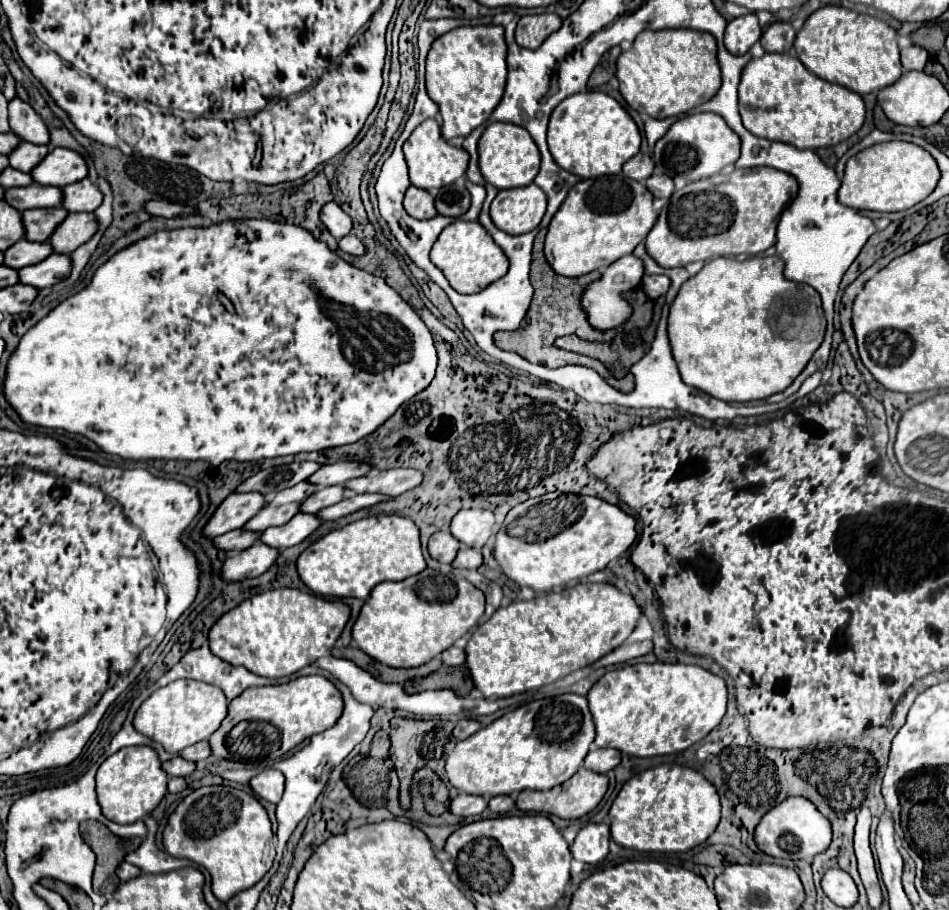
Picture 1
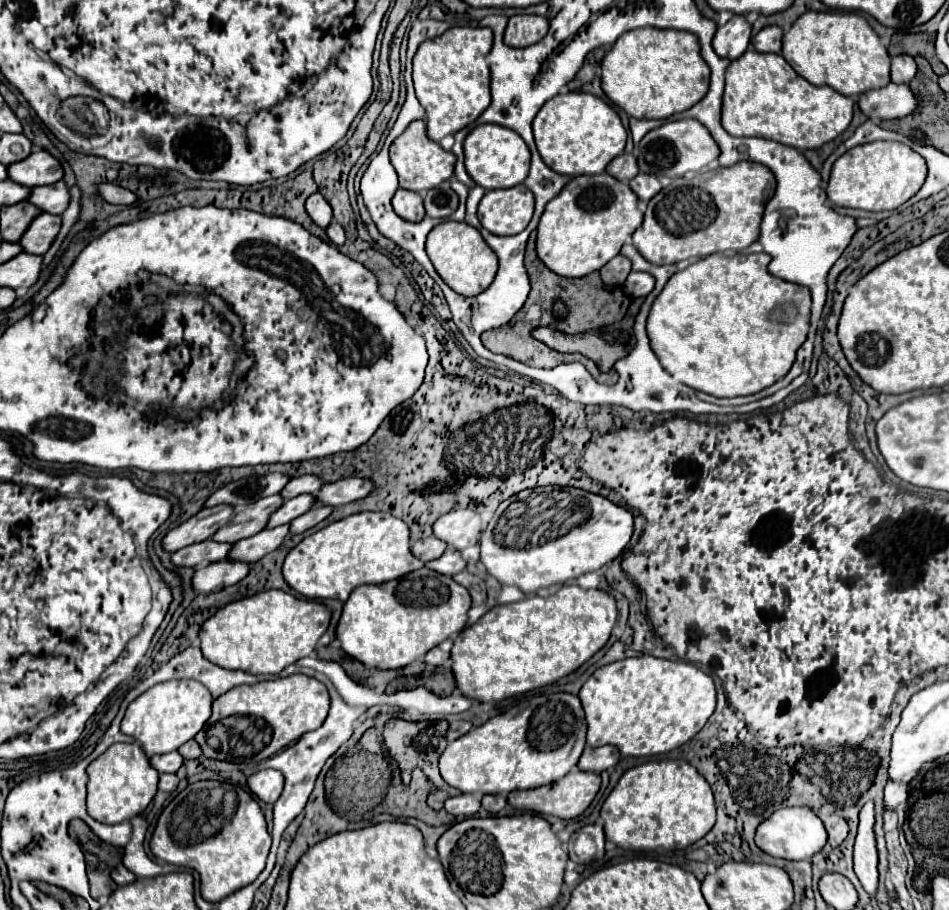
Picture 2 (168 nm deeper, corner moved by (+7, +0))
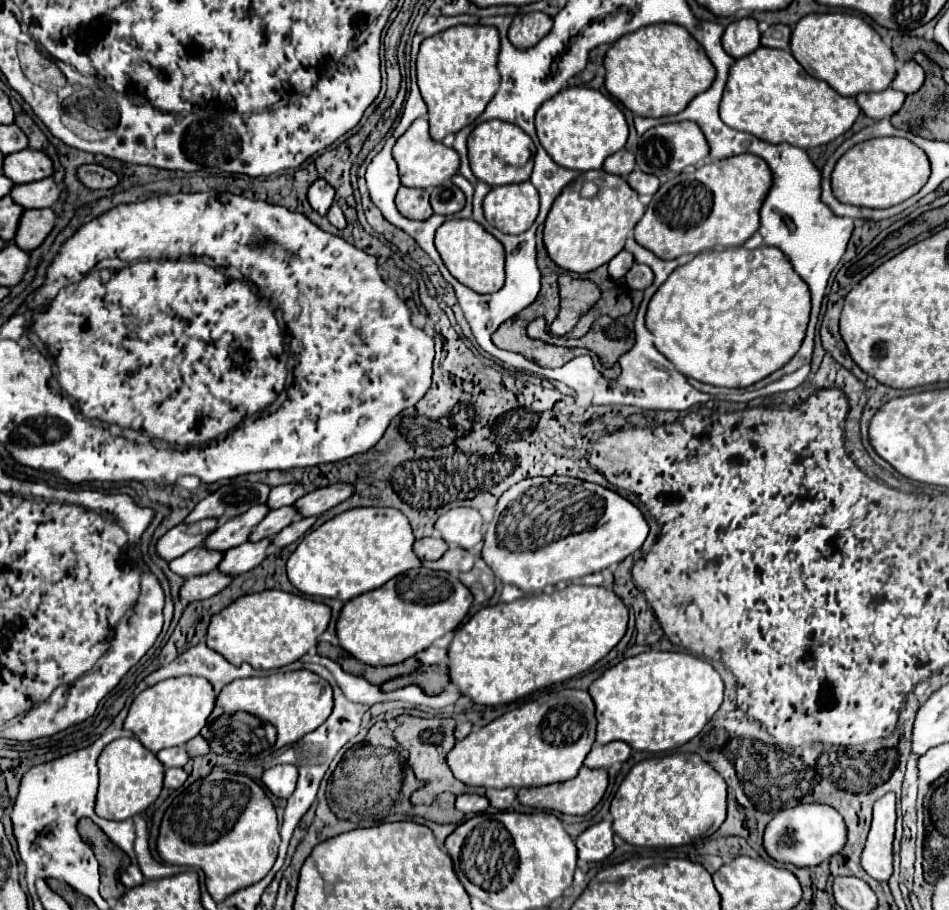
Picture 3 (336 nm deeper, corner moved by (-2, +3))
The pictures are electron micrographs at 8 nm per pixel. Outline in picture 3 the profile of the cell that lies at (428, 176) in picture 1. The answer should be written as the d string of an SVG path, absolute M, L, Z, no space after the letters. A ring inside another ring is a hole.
M425 119L413 121L413 125L397 139L393 145L393 159L399 165L399 179L405 187L419 187L427 189L443 183L445 179L453 177L459 169L459 155L455 149L445 147L439 141L433 141L429 137L429 125Z

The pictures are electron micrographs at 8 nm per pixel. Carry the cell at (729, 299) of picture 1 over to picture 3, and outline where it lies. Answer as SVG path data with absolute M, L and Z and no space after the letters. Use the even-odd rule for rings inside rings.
M763 245L763 247L757 247L757 249L737 247L737 249L723 249L723 251L711 251L711 253L705 251L705 253L695 255L689 263L677 267L669 275L669 279L657 289L657 293L651 297L649 307L647 307L647 315L645 315L645 325L655 337L657 351L663 353L685 377L693 377L701 383L719 385L719 387L749 387L749 385L761 381L765 375L777 371L785 363L789 363L789 359L795 355L795 351L799 351L799 343L803 341L803 335L805 335L805 329L807 329L807 323L809 323L809 311L811 311L809 287L793 271L789 259L785 257L785 253L781 249L775 249L775 247L769 247L769 245Z

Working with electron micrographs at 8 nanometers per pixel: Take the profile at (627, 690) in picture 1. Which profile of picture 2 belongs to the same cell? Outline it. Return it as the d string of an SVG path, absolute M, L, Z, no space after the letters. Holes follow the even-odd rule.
M638 656L624 658L596 670L582 686L580 702L586 712L587 745L596 748L612 744L618 746L620 754L624 756L656 756L682 746L702 730L716 710L716 686L714 680L694 664Z

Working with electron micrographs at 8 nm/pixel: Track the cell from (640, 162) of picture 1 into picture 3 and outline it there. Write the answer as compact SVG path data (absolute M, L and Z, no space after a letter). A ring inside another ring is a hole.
M621 149L615 155L609 155L603 163L603 171L619 177L627 177L633 171L633 167L635 167L635 155L627 149Z

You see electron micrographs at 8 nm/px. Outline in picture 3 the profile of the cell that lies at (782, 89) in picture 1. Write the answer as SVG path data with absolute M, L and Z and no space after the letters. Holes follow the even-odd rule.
M759 47L751 55L745 55L733 63L725 91L723 91L723 99L719 105L719 115L721 115L723 123L729 125L731 129L751 133L773 145L789 143L789 145L801 147L801 149L825 145L825 143L837 139L855 123L859 113L861 113L861 109L859 109L855 97L843 97L837 91L833 91L829 85L825 85L823 81L817 81L815 77L807 75L807 71L795 61L791 51L767 49L767 47Z

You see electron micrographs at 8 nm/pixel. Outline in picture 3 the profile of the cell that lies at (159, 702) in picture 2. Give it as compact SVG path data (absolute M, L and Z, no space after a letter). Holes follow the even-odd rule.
M169 677L165 681L155 683L141 691L129 707L127 719L123 723L125 729L133 731L133 735L153 753L177 747L199 735L205 727L209 713L215 705L215 693L207 679L203 677Z

